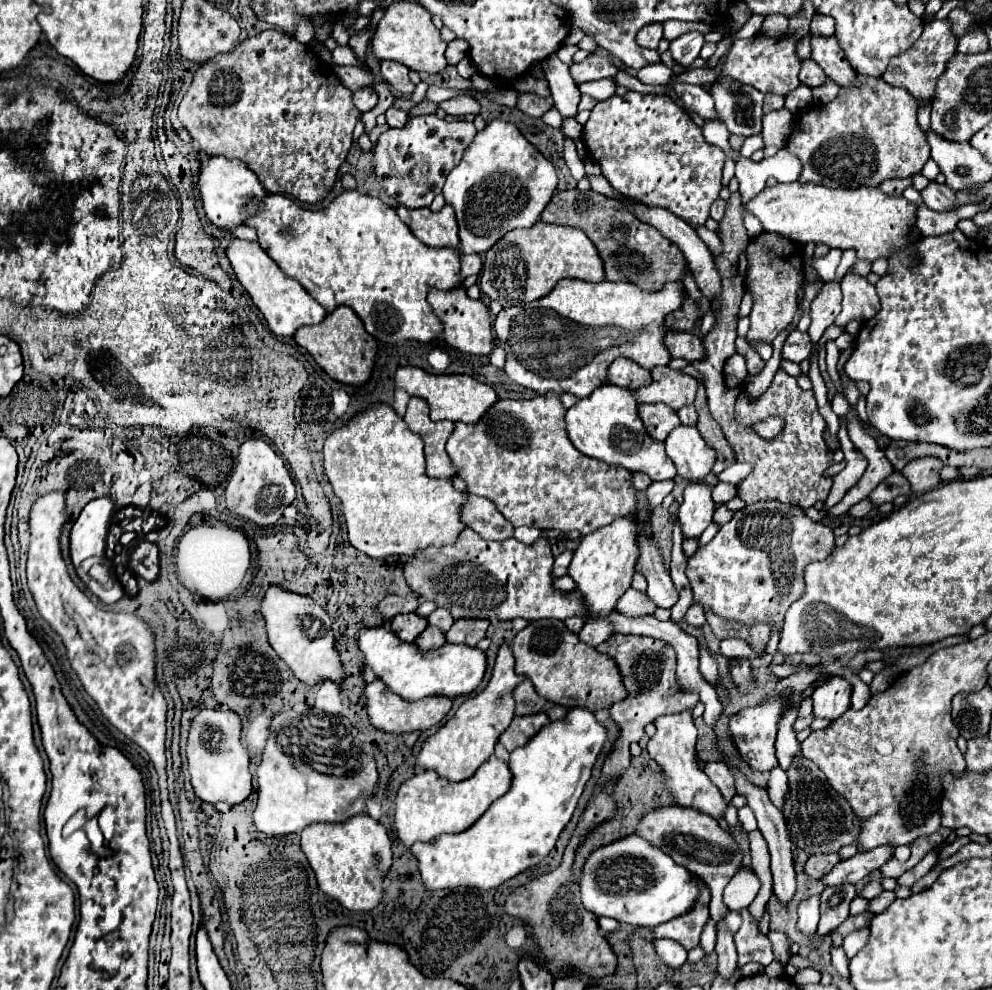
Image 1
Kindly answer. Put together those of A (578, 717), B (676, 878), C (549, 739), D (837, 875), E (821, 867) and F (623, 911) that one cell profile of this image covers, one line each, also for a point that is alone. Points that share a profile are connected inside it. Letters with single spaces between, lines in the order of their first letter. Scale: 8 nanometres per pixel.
A C
B F
D
E

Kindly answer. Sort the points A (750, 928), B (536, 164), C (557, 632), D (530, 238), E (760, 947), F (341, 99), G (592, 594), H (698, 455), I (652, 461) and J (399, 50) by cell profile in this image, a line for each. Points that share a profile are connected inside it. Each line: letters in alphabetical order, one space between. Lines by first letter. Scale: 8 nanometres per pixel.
A E
B
C
D
F
G
H
I
J

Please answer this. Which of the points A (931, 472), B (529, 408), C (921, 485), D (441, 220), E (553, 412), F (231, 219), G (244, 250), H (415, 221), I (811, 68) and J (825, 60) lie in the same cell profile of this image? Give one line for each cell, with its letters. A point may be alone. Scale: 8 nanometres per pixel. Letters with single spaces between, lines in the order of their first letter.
A C
B E
D H
F
G
I
J

